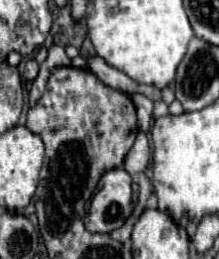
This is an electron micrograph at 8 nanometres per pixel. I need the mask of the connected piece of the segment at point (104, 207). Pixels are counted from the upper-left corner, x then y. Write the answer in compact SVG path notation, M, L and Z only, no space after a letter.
M113 168L103 174L101 184L85 214L85 228L109 234L121 228L133 212L131 176L125 168Z

